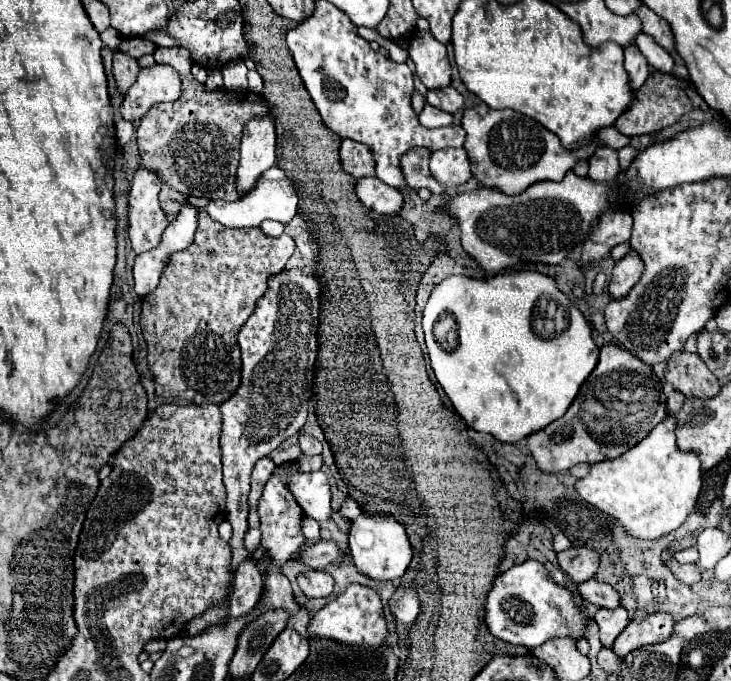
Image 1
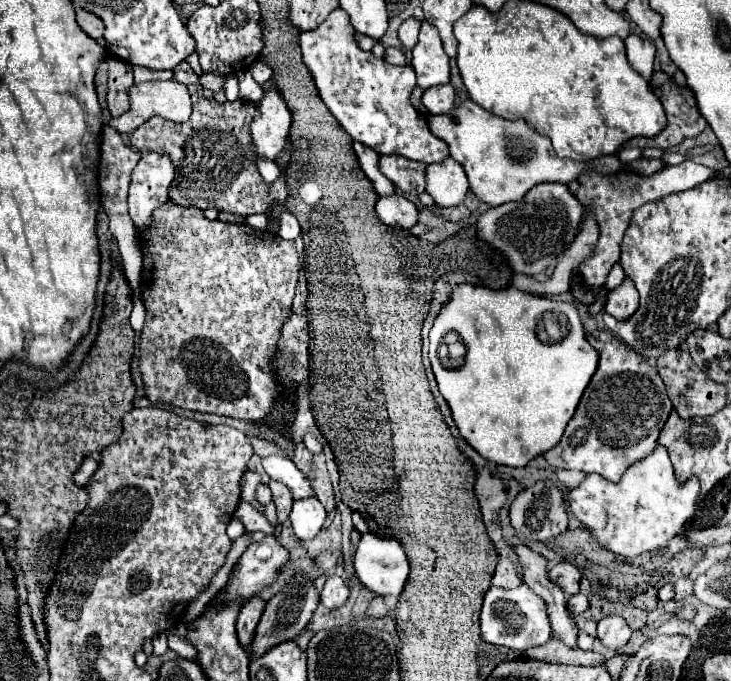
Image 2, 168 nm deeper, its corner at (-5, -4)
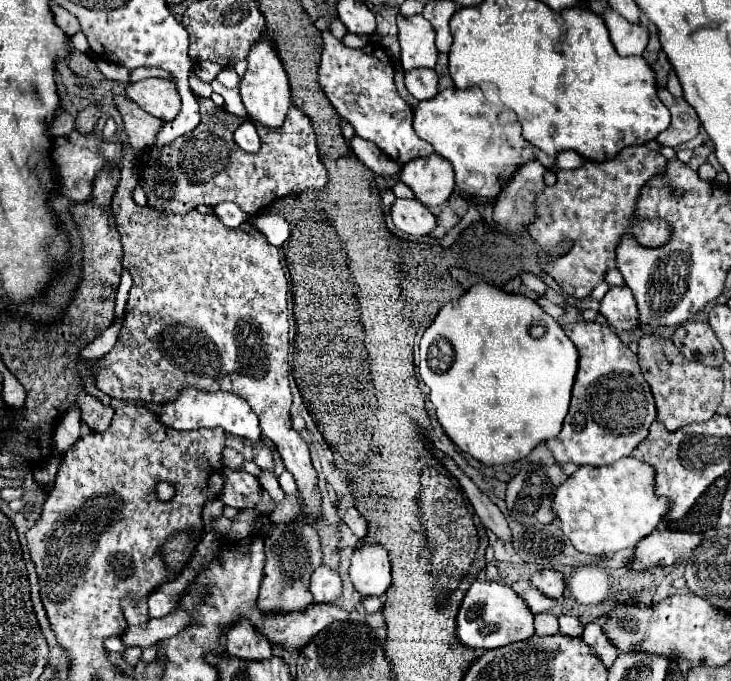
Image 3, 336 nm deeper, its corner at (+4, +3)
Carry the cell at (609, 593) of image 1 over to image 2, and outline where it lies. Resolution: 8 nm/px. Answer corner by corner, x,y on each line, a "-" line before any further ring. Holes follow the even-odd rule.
578,593
578,595
574,595
574,597
568,597
568,611
570,611
572,615
584,613
588,607
590,607
590,601
588,601
588,597
582,595
582,593

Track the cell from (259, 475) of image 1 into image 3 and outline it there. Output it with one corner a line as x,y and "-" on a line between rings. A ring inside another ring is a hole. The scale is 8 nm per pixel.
225,468
225,486
221,490
221,500
227,506
251,508
257,506
263,498
263,488
259,480
243,470
235,472

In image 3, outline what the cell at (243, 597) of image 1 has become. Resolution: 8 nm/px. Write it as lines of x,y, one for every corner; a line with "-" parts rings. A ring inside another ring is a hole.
241,618
227,632
227,654
243,660
271,658
271,642
253,628
249,618

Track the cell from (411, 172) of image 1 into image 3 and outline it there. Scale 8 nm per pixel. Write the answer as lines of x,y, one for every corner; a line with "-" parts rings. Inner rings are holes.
353,136
351,140
351,148
355,152
355,156
369,168
373,170
377,176
397,176
401,172
401,166
395,160
389,160
389,156
385,156
377,146
373,146
373,142
367,142
359,136

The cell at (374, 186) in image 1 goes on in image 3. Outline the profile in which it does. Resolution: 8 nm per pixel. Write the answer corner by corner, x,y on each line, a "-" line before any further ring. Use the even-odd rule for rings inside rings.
397,198
391,206
393,224
413,236
425,236
435,228
435,216
419,200

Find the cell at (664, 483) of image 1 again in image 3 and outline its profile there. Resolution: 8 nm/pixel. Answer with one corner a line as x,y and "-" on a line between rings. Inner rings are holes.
635,456
621,458
611,466
579,466
553,496
553,510
561,520
563,534
585,554
609,554
635,548
649,536
669,512
669,498
655,494
653,468

